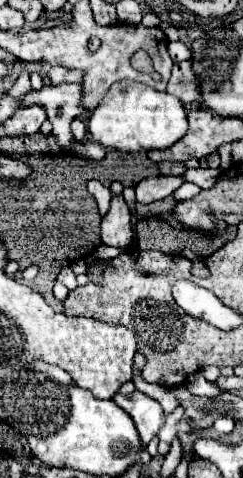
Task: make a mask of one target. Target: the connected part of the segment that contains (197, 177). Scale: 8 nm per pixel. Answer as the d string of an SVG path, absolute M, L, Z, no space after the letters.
M196 168L196 170L184 172L184 178L188 182L198 184L200 188L210 188L218 176L220 176L220 170L208 170L208 168Z

